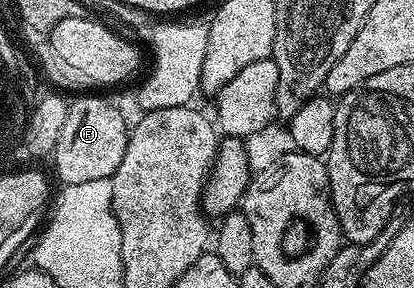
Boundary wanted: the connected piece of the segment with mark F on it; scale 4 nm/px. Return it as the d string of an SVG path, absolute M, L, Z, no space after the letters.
M79 98L67 108L65 124L55 145L55 174L63 186L85 184L88 180L105 180L117 172L121 156L125 156L129 122L111 102L103 98Z

